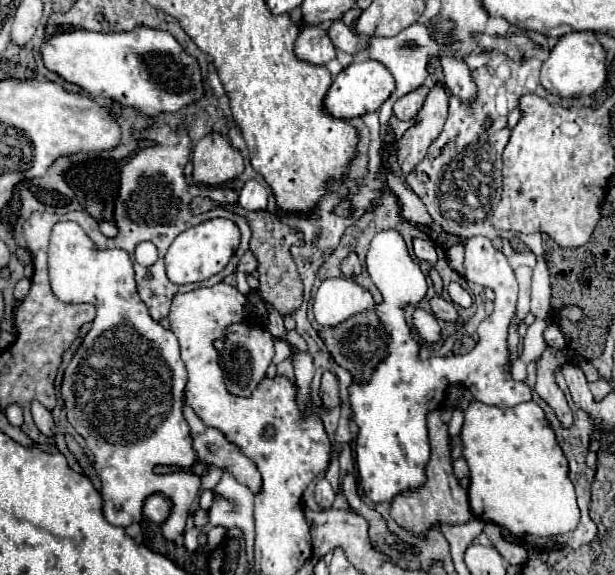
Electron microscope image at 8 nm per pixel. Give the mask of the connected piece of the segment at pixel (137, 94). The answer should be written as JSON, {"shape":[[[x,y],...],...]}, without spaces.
{"shape":[[[136,26],[130,32],[88,32],[88,30],[74,30],[56,34],[46,40],[42,48],[42,58],[48,70],[60,74],[66,82],[78,84],[90,96],[110,98],[122,106],[132,106],[144,116],[156,116],[162,112],[178,112],[180,108],[198,102],[204,96],[202,88],[202,72],[200,64],[194,56],[186,54],[182,44],[170,34],[168,30],[154,30],[148,26]]]}

